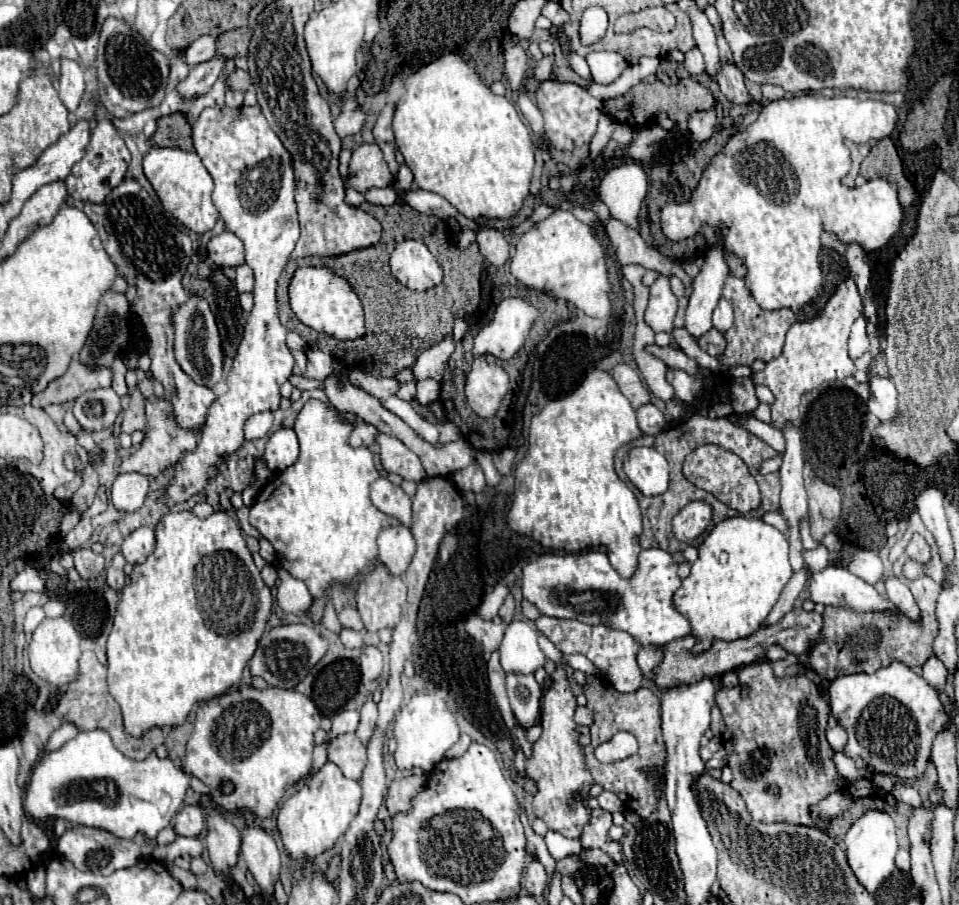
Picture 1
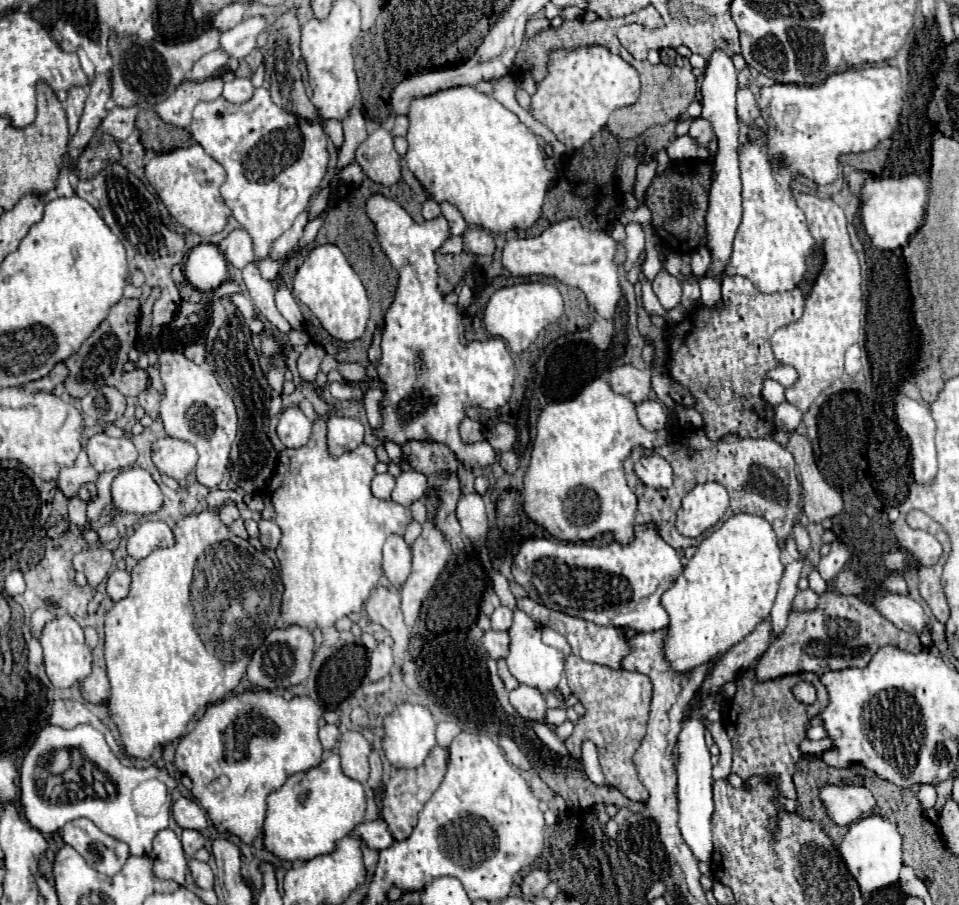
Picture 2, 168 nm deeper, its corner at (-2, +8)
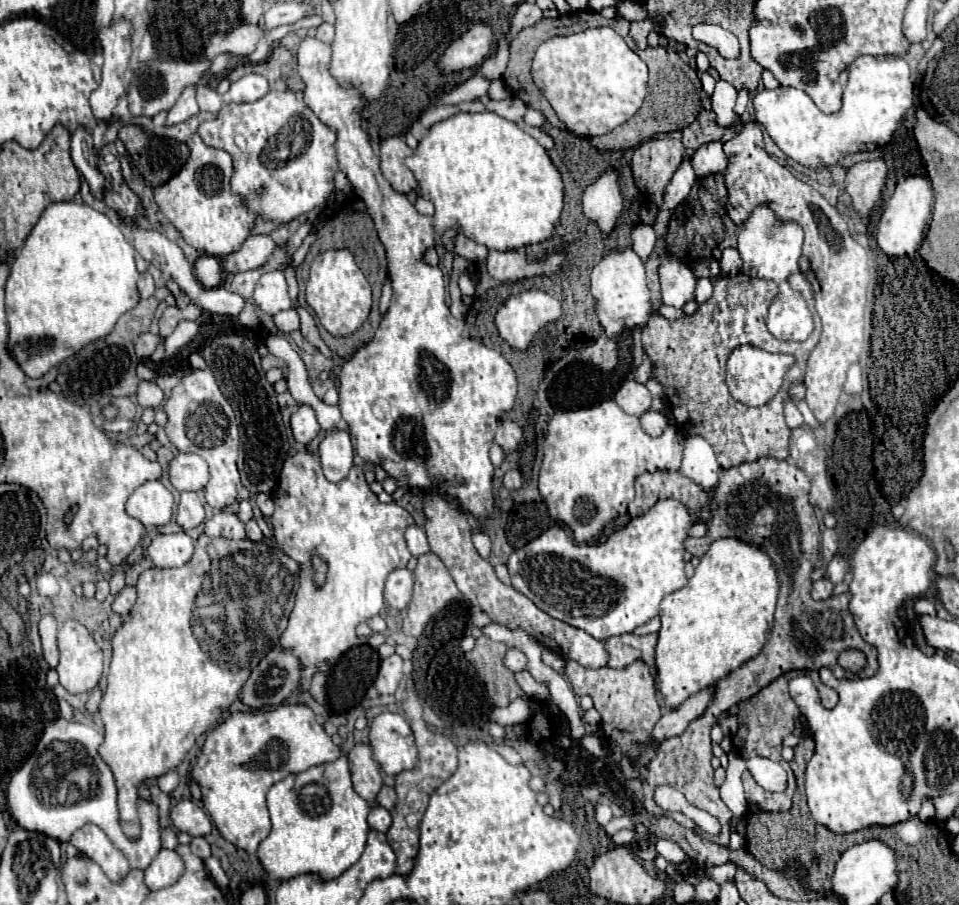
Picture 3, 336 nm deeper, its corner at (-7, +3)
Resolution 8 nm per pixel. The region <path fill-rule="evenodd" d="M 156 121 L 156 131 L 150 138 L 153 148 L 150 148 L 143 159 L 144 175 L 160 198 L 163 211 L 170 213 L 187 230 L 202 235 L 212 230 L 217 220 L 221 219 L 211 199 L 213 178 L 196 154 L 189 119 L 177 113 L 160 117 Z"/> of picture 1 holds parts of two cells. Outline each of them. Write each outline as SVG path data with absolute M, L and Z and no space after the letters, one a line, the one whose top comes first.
M169 114L169 116L160 117L156 121L156 131L150 138L150 144L153 147L195 151L191 124L183 114Z
M150 148L144 155L143 171L154 192L160 198L163 211L170 213L187 230L202 235L212 230L221 219L214 207L211 196L214 182L196 151L184 151L180 148Z

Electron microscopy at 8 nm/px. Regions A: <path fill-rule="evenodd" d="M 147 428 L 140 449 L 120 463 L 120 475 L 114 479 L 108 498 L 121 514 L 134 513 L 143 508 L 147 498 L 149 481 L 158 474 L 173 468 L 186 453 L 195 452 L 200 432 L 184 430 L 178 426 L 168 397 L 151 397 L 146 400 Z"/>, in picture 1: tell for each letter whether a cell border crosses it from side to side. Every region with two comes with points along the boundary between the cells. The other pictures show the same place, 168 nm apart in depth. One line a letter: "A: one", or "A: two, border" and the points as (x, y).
A: two, border (121, 473), (138, 471), (150, 478)

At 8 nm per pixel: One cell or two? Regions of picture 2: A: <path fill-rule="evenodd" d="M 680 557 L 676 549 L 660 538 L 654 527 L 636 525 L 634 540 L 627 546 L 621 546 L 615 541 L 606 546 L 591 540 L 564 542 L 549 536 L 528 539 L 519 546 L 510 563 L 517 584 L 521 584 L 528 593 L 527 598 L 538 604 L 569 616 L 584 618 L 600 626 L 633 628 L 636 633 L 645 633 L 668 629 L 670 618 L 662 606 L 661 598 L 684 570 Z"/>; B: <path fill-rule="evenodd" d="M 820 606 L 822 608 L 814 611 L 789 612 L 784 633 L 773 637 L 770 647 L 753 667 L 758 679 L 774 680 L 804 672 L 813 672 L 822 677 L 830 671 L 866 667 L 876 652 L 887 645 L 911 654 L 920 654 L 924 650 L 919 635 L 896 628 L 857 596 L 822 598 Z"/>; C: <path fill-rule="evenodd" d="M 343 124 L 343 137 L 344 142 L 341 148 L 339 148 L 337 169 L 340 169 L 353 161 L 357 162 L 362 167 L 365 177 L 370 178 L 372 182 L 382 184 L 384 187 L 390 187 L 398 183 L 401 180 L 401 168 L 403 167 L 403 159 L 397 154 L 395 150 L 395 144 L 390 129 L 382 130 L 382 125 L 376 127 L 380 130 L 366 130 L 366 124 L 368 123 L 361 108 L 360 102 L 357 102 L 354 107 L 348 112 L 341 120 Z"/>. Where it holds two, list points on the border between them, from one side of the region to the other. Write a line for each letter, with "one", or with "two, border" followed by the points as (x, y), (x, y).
A: one
B: one
C: two, border (369, 132), (357, 145), (354, 152), (355, 160)

